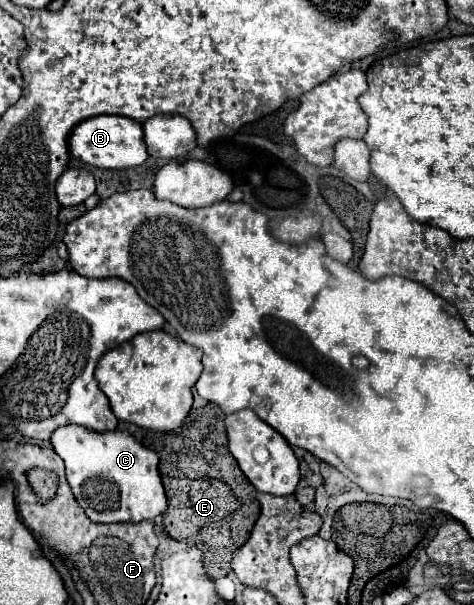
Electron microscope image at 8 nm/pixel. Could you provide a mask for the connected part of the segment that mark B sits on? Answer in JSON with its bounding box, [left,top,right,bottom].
[68,115,148,169]

